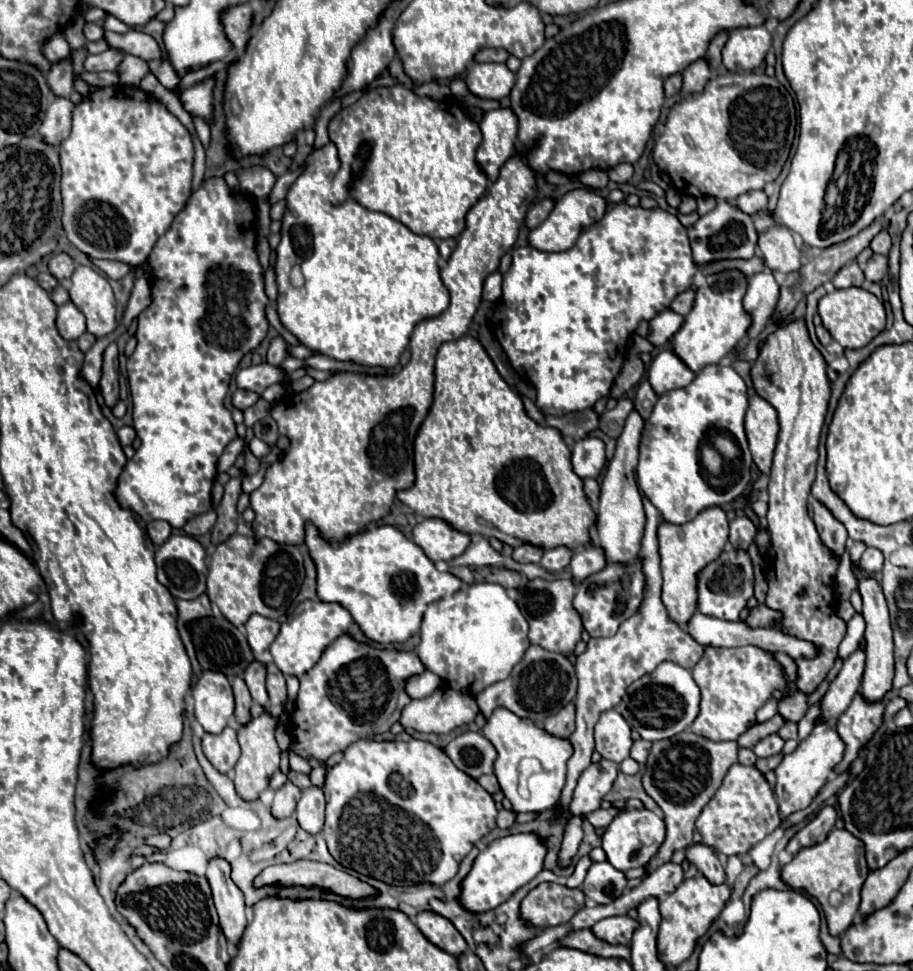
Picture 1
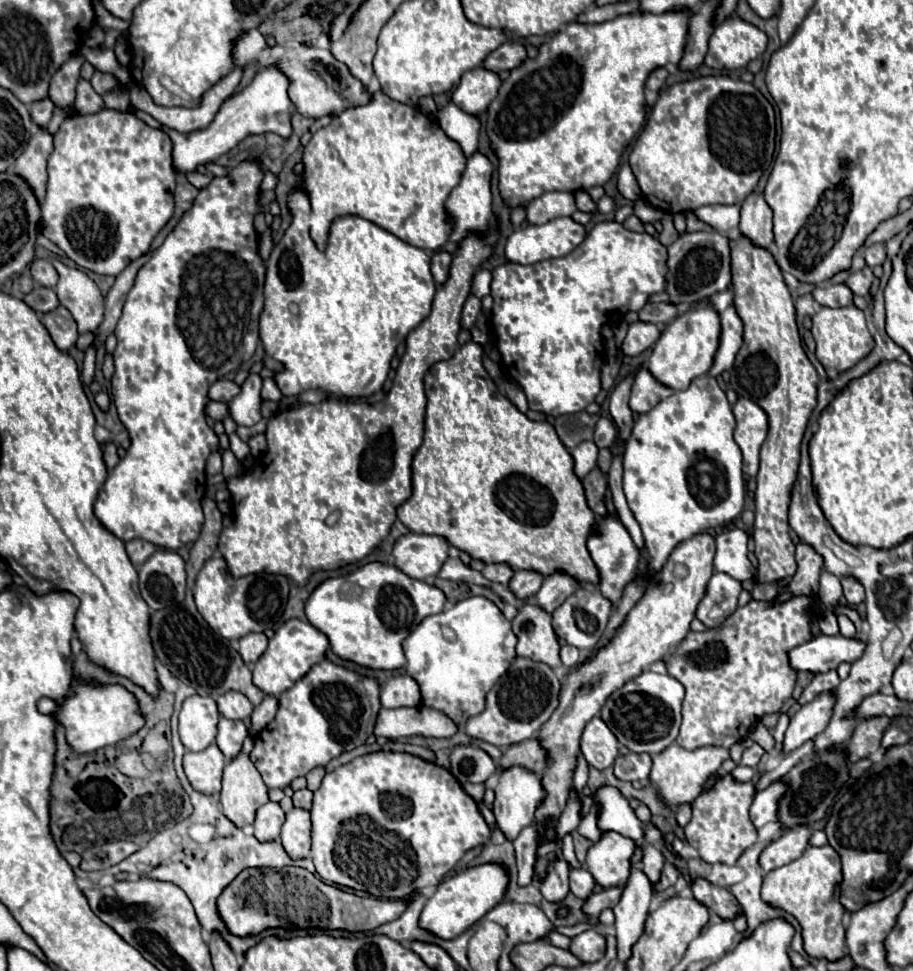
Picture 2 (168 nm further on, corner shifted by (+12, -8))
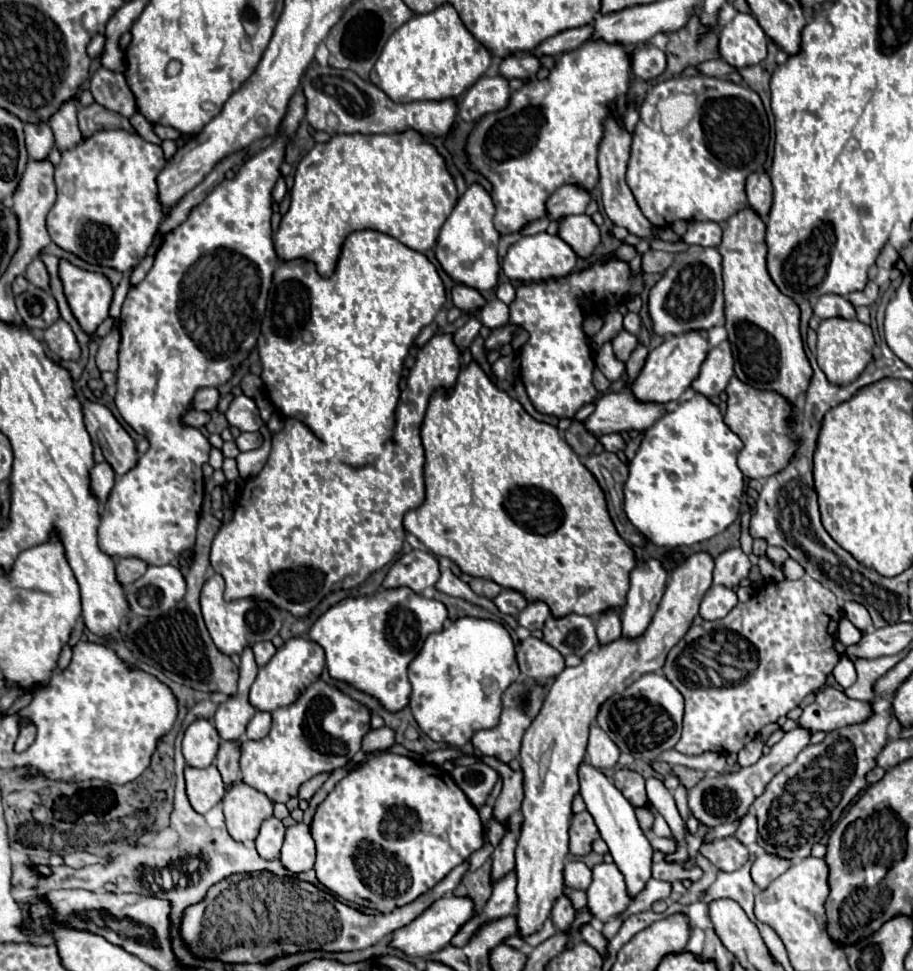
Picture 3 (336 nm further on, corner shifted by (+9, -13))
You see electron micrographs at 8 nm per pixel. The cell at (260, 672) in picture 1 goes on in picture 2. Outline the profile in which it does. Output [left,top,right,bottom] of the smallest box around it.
[216,692,254,720]

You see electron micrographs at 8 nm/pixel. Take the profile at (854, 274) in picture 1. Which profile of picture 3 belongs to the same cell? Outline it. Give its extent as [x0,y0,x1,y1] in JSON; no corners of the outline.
[813,295,855,319]

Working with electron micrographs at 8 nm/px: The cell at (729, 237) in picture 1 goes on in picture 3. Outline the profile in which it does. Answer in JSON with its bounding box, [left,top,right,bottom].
[649,245,725,335]

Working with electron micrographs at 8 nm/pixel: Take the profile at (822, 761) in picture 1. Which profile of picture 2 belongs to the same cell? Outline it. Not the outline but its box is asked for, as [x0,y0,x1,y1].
[750,780,784,828]

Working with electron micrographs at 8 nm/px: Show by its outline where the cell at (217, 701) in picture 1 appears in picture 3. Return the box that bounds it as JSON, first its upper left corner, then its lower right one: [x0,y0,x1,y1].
[183,719,221,767]

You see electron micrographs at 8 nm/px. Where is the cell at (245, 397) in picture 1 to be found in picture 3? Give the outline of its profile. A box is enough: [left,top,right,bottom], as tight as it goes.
[183,411,211,427]

